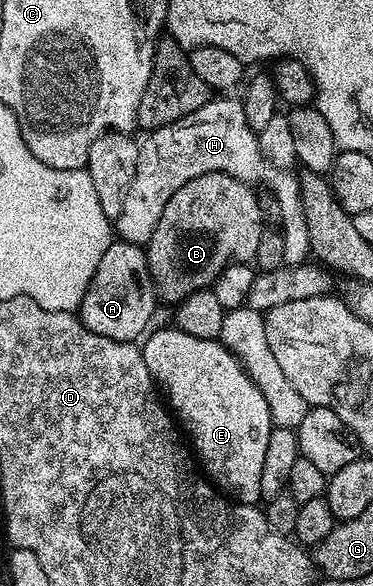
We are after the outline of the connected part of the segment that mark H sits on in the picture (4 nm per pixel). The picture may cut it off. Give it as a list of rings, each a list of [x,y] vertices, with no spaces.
[[[213,96],[203,108],[175,120],[158,130],[148,131],[139,145],[139,164],[135,164],[135,176],[125,193],[123,208],[115,219],[115,234],[120,241],[133,242],[144,247],[151,240],[151,232],[155,232],[155,224],[159,224],[159,216],[163,216],[163,208],[167,208],[167,200],[187,184],[187,180],[195,180],[195,176],[203,176],[207,172],[224,172],[235,176],[235,180],[256,184],[262,191],[273,193],[282,205],[283,220],[280,229],[283,231],[285,245],[285,266],[306,265],[311,254],[311,236],[307,236],[307,216],[303,216],[303,196],[301,195],[301,179],[292,169],[280,170],[275,164],[263,156],[258,133],[248,126],[244,116],[244,104],[241,100],[229,98],[233,96]]]

